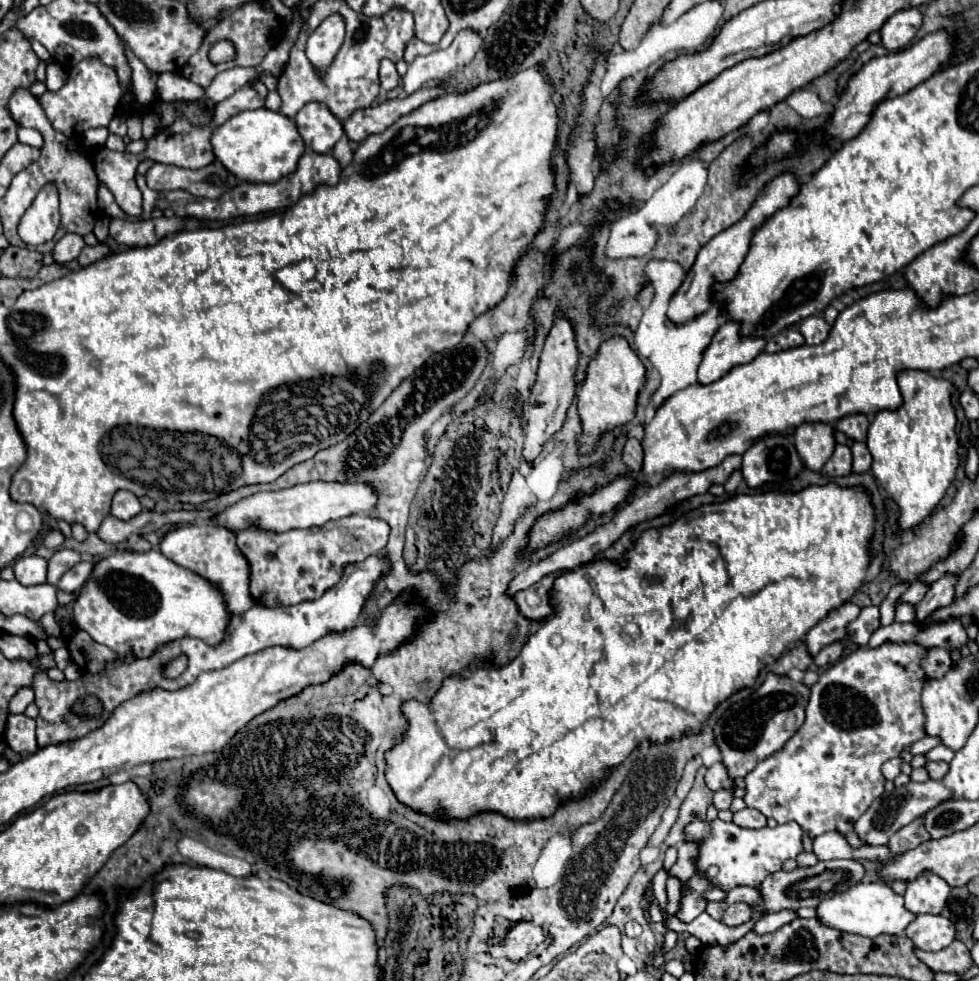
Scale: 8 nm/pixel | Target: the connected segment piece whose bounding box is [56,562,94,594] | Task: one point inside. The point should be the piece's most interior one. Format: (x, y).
(72, 581)

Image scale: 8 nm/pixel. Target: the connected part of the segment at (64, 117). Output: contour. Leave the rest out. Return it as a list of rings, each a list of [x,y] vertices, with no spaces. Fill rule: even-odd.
[[[84,58],[74,68],[70,68],[68,80],[58,92],[46,92],[38,98],[38,102],[42,104],[46,116],[58,132],[66,136],[78,136],[80,132],[86,132],[90,128],[108,126],[122,96],[124,86],[120,86],[116,70],[104,66],[104,62],[100,62],[98,58]]]

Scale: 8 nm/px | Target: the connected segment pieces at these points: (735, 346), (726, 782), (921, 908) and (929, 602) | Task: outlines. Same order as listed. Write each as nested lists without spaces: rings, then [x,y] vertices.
[[[740,322],[724,324],[712,338],[698,368],[698,382],[710,384],[728,370],[752,362],[766,346],[766,338],[740,338]]]
[[[716,762],[716,764],[712,764],[706,770],[706,786],[712,792],[716,792],[720,788],[732,788],[734,786],[734,782],[730,780],[730,776],[728,776],[728,772],[726,772],[726,768],[724,768],[722,762]]]
[[[922,874],[920,878],[916,878],[914,882],[908,884],[906,894],[904,894],[904,906],[912,912],[912,914],[940,914],[946,900],[950,894],[950,886],[934,876],[934,874]]]
[[[944,576],[938,582],[934,582],[928,588],[926,596],[918,604],[914,604],[916,622],[924,622],[940,606],[948,606],[954,600],[954,586],[956,586],[956,582],[958,582],[956,576]]]

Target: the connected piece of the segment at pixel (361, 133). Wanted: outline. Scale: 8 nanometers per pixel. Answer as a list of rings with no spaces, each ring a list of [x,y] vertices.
[[[442,86],[422,88],[404,100],[386,100],[378,106],[370,106],[364,110],[356,110],[348,120],[344,120],[344,134],[352,142],[362,142],[370,134],[380,134],[388,126],[392,126],[400,116],[410,114],[412,110],[420,108],[424,102],[440,96],[444,92]]]

